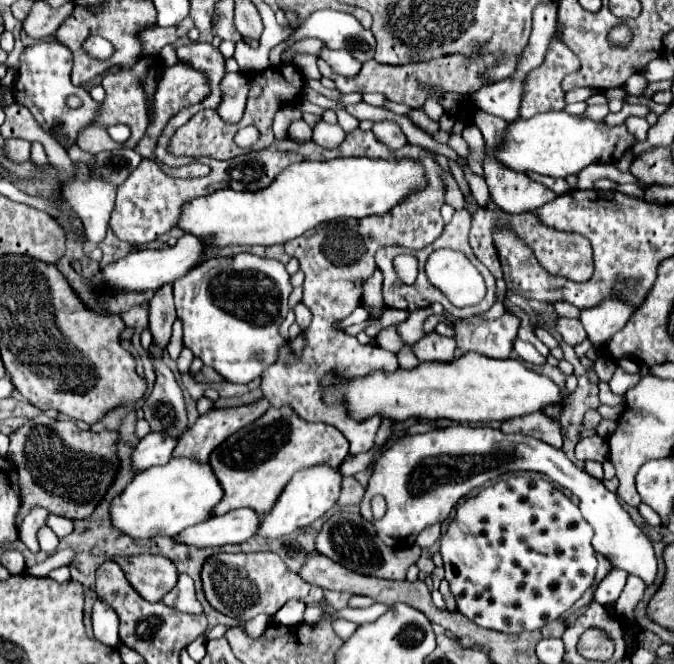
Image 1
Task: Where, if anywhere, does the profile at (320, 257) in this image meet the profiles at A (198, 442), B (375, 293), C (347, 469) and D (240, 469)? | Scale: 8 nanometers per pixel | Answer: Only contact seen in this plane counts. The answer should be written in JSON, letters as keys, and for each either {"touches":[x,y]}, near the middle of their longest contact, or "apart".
{"A":{"touches":[267,400]},"B":{"touches":[364,286]},"C":{"touches":[360,453]},"D":{"touches":[316,422]}}

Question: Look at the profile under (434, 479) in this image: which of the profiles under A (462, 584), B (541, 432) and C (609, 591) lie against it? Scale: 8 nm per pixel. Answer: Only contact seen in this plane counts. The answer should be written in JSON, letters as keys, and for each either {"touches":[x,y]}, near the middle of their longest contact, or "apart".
{"A":{"touches":[525,472]},"B":{"touches":[533,437]},"C":{"touches":[619,567]}}

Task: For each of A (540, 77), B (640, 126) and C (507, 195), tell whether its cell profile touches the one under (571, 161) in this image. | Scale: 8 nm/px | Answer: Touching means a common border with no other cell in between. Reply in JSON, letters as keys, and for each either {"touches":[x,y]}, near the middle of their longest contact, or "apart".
{"A":{"touches":[540,113]},"B":{"touches":[631,132]},"C":{"touches":[506,165]}}

